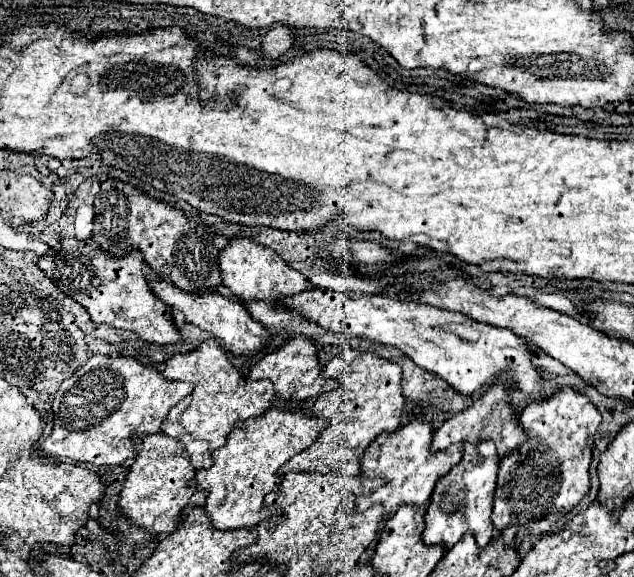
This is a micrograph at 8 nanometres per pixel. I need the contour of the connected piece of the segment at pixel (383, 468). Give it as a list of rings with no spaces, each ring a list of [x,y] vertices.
[[[418,419],[410,421],[394,435],[378,437],[362,455],[362,475],[368,479],[382,477],[386,483],[380,489],[376,489],[370,497],[358,497],[356,511],[362,513],[372,505],[380,505],[384,509],[386,519],[388,515],[394,515],[402,505],[422,507],[430,499],[436,481],[444,477],[462,457],[462,443],[448,447],[446,451],[438,451],[438,455],[430,455],[430,439],[432,439],[430,423]]]

